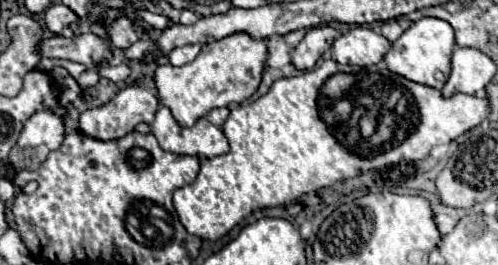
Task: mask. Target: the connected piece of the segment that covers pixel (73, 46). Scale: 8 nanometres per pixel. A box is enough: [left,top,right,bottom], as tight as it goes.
[40,32,112,66]

